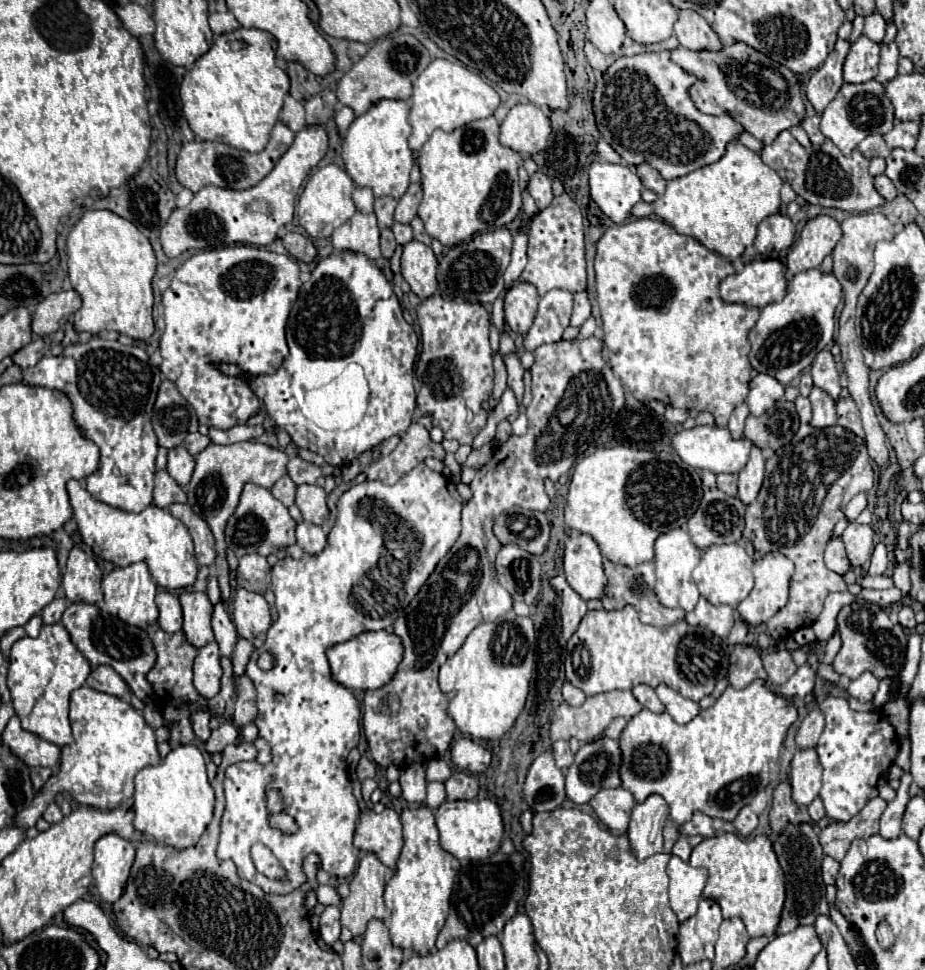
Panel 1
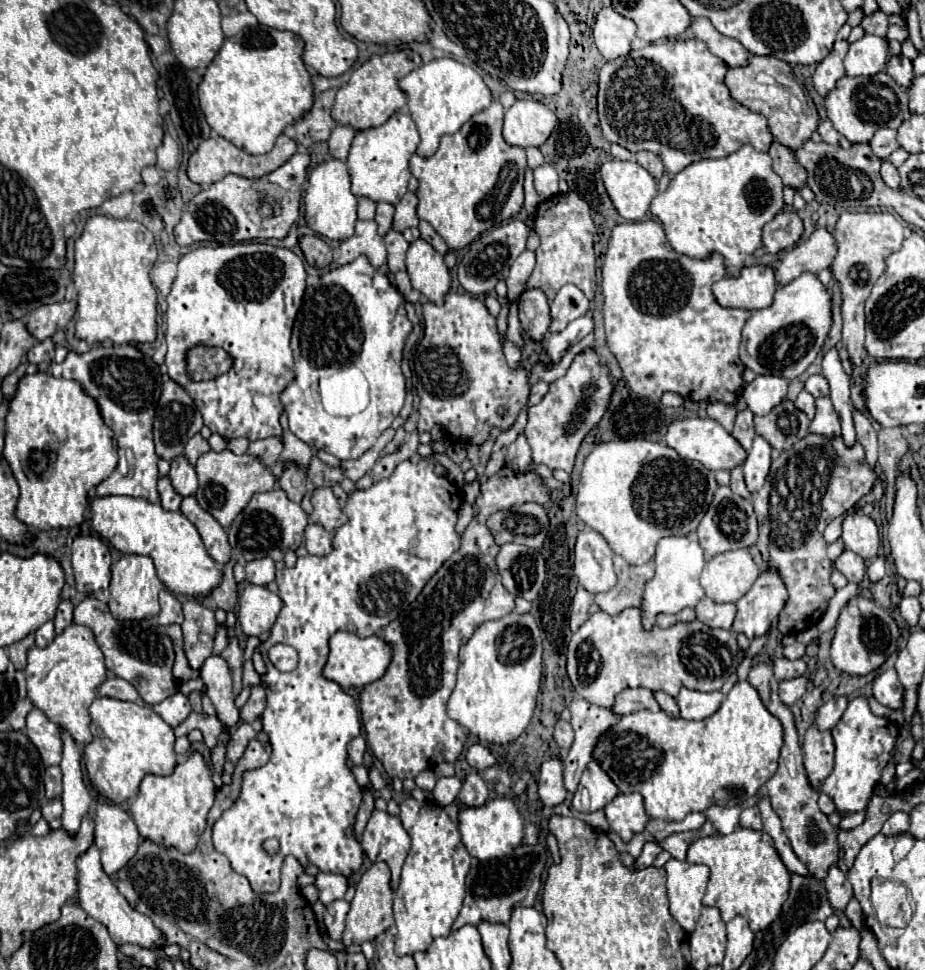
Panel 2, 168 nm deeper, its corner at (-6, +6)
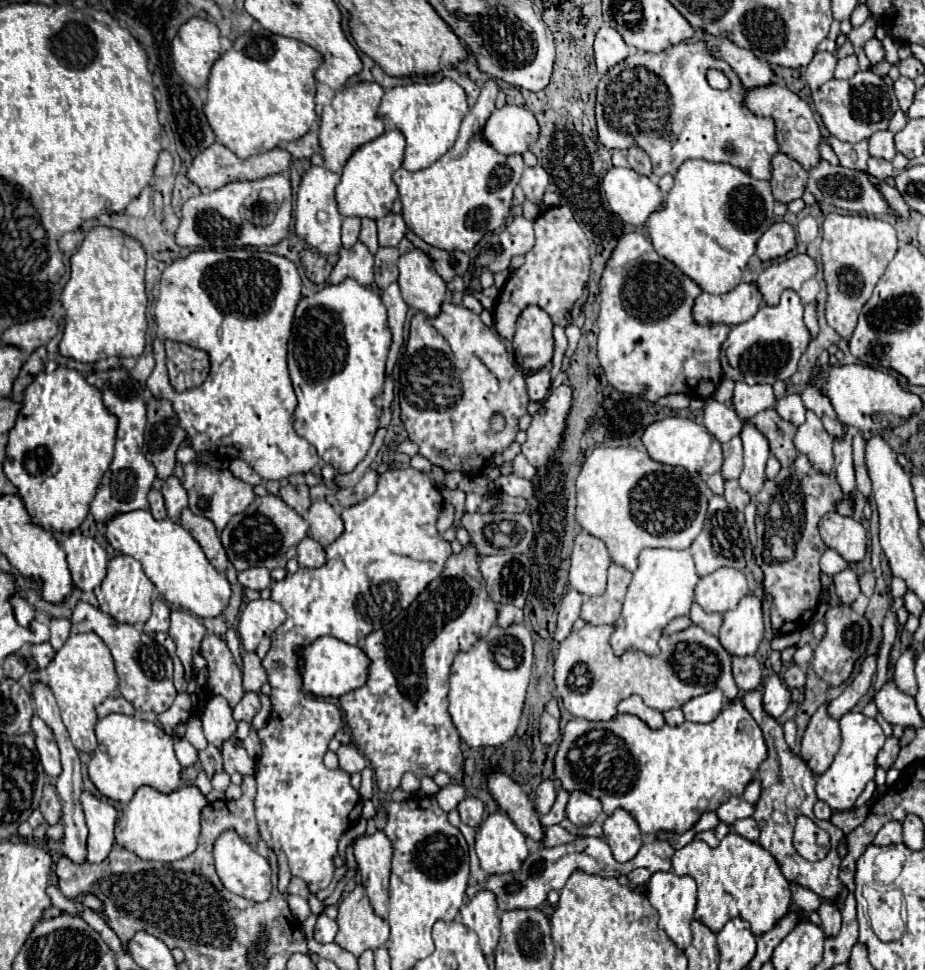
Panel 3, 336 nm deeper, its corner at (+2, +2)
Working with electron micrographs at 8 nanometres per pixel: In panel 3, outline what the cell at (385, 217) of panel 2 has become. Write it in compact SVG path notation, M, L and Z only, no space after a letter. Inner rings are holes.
M362 219L362 231L358 235L358 241L368 247L368 251L374 255L378 251L378 237L376 237L376 223L372 219Z

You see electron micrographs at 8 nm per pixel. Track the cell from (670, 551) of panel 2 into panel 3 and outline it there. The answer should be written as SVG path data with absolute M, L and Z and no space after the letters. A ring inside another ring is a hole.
M644 549L640 553L638 569L632 573L632 583L628 587L624 607L620 617L612 623L614 631L610 635L610 645L620 657L628 649L644 651L646 655L656 657L660 653L658 639L662 629L674 619L690 613L694 601L694 587L698 583L698 573L688 549Z

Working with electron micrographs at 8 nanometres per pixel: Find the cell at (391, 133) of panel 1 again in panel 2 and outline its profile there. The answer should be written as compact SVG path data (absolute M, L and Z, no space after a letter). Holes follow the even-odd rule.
M396 111L386 123L370 129L360 129L354 135L348 153L348 171L352 177L352 193L356 197L368 197L372 201L386 201L396 205L408 191L408 179L412 177L408 161L420 143L418 129L410 113Z

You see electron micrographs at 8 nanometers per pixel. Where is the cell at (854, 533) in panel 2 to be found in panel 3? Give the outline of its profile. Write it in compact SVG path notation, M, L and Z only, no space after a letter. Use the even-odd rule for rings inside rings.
M836 511L826 513L820 519L820 535L824 543L838 551L848 563L862 561L866 555L866 531L852 517L842 517Z

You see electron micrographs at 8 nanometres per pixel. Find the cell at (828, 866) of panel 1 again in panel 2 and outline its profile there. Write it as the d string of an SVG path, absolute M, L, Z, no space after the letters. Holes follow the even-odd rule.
M832 865L828 869L828 875L824 877L824 885L828 889L828 897L836 909L844 909L852 897L852 885L846 881L844 871L838 865Z

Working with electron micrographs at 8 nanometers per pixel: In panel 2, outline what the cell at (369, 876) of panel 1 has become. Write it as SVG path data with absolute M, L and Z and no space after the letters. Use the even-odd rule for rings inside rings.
M376 861L376 863L372 863L372 867L362 875L362 879L356 885L356 895L350 903L342 943L350 945L350 943L374 941L380 933L390 929L394 925L392 899L394 899L394 889L390 887L390 869L384 861Z

